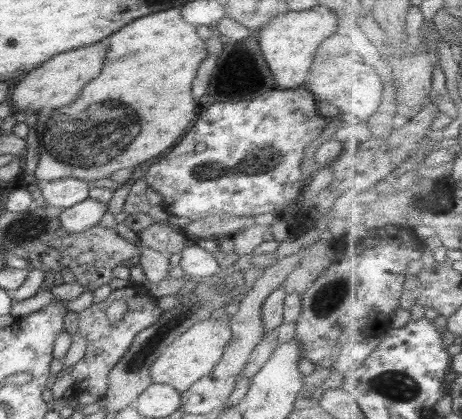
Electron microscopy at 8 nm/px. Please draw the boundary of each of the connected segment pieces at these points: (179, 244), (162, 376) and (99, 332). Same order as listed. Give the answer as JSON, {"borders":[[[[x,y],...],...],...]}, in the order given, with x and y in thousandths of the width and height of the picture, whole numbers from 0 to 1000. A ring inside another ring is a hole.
{"borders":[[[[359,530],[329,535],[299,561],[312,587],[346,604],[387,606],[403,592],[403,561],[390,558],[381,542]]],[[[470,757],[429,768],[338,854],[325,881],[329,912],[372,919],[385,936],[403,933],[420,912],[459,888],[498,814],[502,814],[502,788],[496,768],[474,764]]],[[[301,678],[299,687],[290,683],[264,685],[245,692],[234,711],[214,721],[199,723],[186,737],[177,737],[169,759],[169,788],[186,814],[188,833],[182,852],[156,874],[156,888],[132,890],[123,897],[110,933],[117,952],[130,952],[143,931],[158,931],[160,947],[177,936],[193,936],[212,950],[225,950],[234,931],[234,893],[245,874],[277,840],[277,831],[294,802],[316,783],[333,776],[348,754],[353,740],[344,730],[342,714],[333,714],[320,702],[318,687]],[[251,716],[268,716],[277,723],[277,745],[253,773],[240,773],[229,757],[229,737]]]]}

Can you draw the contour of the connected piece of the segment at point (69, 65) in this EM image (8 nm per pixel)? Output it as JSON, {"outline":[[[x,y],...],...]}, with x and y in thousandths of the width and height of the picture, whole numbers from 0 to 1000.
{"outline":[[[199,105],[108,136],[82,162],[58,174],[52,189],[39,191],[39,200],[30,200],[19,239],[28,265],[93,267],[156,248],[169,234],[173,215],[212,181],[212,167],[221,167],[221,153],[225,153],[225,134],[229,134],[229,110]]]}

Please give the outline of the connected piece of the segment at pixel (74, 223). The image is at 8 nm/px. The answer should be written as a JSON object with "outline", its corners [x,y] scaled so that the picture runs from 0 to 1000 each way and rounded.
{"outline":[[[190,473],[136,501],[128,516],[128,530],[147,556],[184,554],[199,539],[216,537],[216,523],[229,508],[232,494],[229,484]]]}

